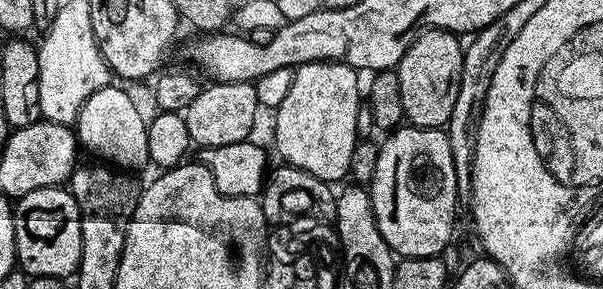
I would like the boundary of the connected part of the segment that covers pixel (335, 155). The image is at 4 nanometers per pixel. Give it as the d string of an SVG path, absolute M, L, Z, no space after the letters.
M338 61L299 65L284 103L273 114L274 145L281 160L308 171L322 181L337 183L350 172L352 147L360 140L356 131L359 70Z

